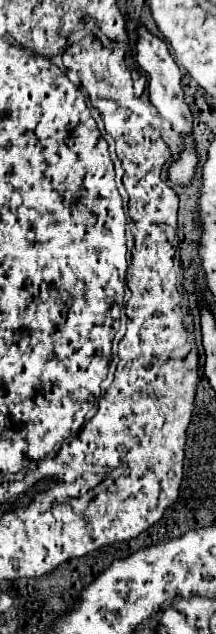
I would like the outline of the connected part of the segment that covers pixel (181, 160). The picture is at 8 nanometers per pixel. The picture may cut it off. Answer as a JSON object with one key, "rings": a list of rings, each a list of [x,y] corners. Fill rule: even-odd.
{"rings":[[[184,137],[184,151],[180,153],[180,157],[170,165],[168,169],[168,177],[172,185],[188,185],[194,177],[196,171],[196,151],[194,151],[194,141],[190,137]]]}

